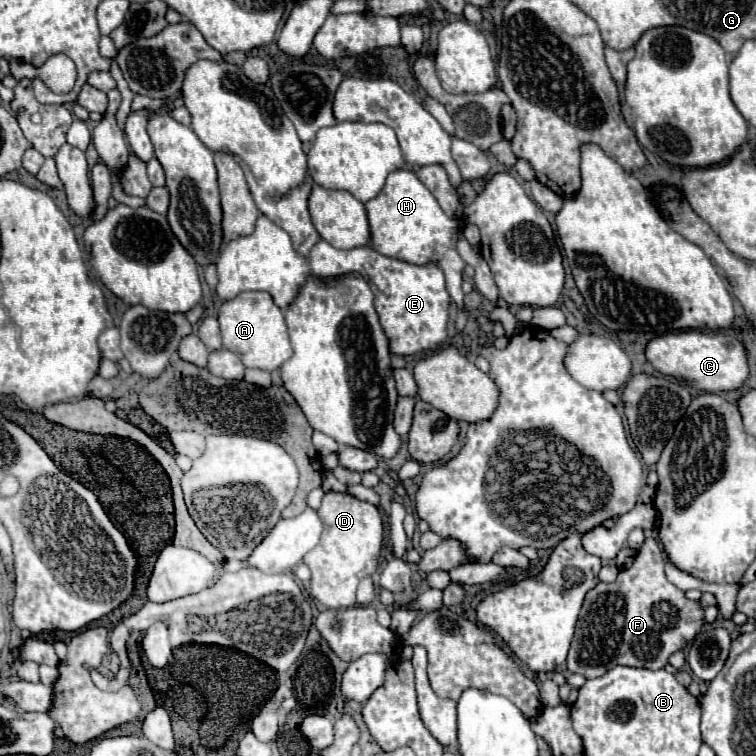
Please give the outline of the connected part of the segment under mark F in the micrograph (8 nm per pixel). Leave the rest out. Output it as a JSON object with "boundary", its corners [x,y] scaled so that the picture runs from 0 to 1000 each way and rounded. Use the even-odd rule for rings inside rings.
{"boundary":[[[853,713],[835,753],[819,758],[813,771],[790,771],[774,790],[761,843],[750,866],[750,885],[787,898],[813,880],[877,885],[888,864],[906,858],[930,829],[930,806],[911,795],[877,758],[880,731],[869,713]]]}

